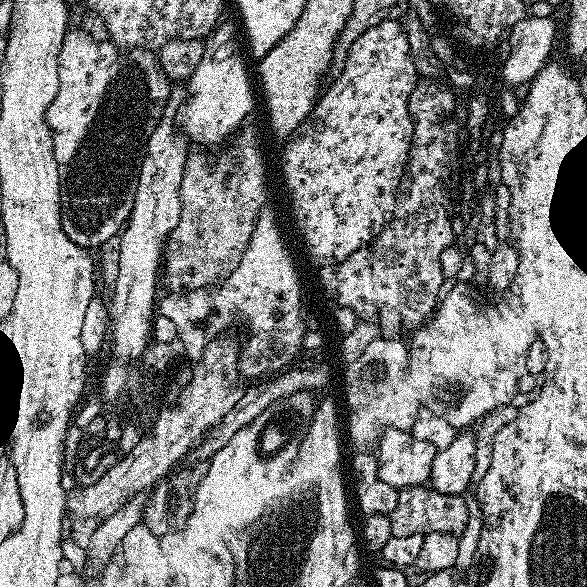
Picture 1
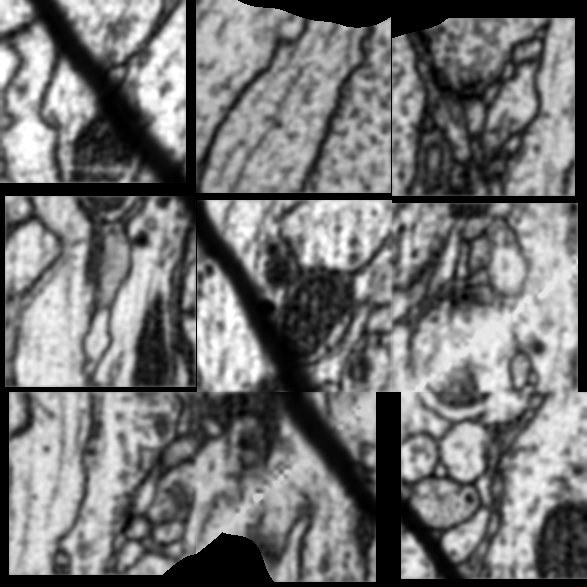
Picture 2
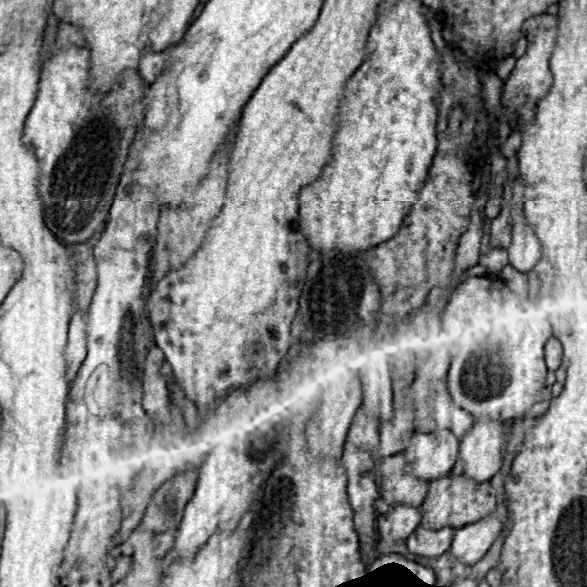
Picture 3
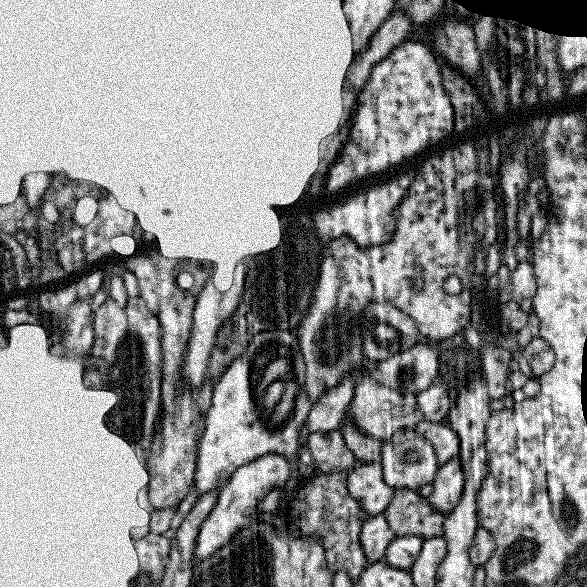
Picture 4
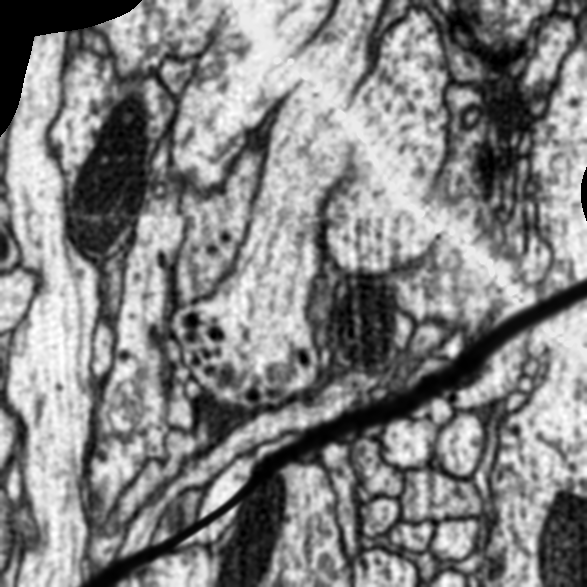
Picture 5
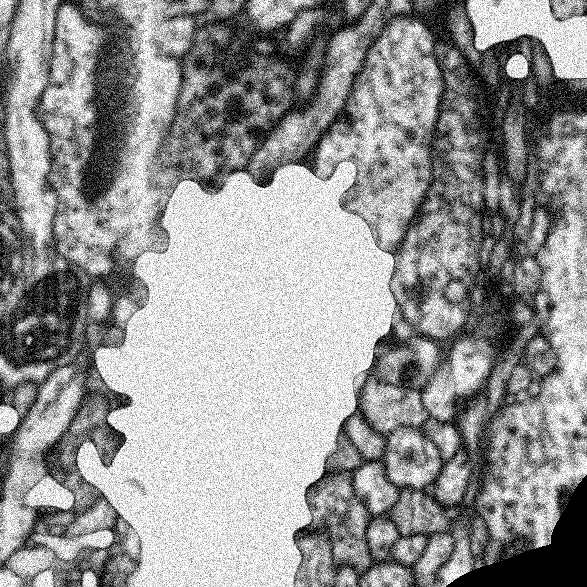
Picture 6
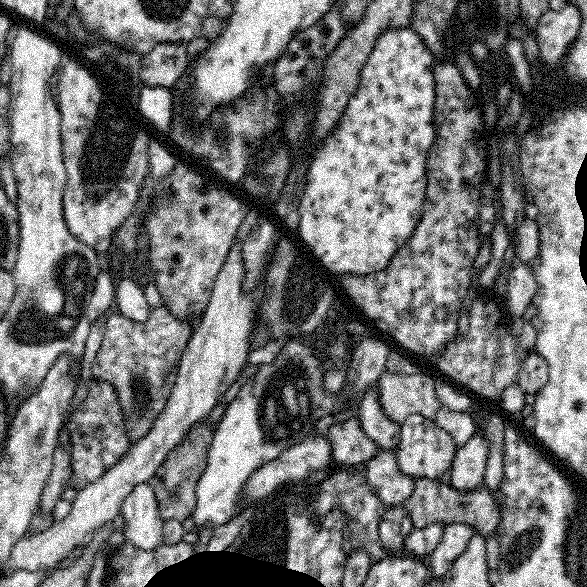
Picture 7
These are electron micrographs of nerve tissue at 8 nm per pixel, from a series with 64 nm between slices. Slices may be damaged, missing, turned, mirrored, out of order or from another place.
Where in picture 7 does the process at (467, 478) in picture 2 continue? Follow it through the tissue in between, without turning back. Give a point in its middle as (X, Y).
(469, 468)

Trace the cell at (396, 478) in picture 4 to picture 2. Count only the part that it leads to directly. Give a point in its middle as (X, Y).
(413, 461)

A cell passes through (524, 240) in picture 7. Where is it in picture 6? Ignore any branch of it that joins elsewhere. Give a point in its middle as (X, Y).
(540, 226)

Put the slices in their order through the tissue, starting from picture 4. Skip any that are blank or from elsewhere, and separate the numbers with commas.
4, 6, 7, 1, 5, 3, 2

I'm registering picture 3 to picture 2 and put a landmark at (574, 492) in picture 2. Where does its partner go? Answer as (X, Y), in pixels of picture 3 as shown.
(586, 491)

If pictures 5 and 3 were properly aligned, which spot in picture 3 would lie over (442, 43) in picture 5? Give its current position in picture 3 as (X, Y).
(429, 40)

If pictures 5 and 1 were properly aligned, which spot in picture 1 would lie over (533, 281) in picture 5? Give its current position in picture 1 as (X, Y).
(503, 277)

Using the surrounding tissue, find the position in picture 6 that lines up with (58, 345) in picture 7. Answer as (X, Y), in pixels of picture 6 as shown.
(53, 361)

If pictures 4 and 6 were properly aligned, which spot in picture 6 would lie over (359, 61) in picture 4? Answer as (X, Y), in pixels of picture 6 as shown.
(353, 40)

